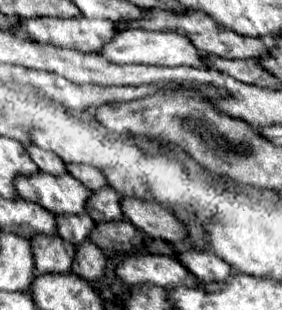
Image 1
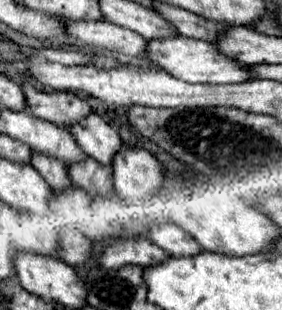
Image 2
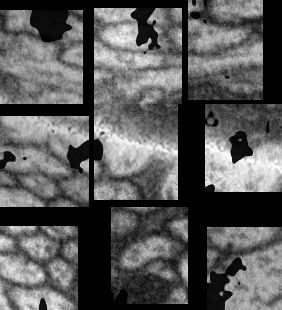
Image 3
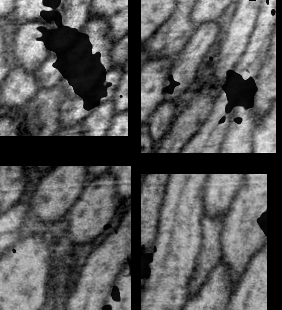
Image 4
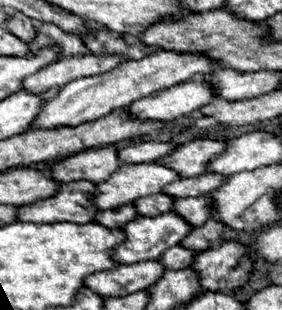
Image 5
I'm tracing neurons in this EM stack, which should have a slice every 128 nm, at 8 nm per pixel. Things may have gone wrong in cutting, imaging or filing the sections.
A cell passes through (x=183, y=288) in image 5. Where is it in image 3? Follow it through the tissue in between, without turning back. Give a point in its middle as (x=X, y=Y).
(x=20, y=269)

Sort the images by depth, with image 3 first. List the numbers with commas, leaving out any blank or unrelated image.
3, 2, 1, 4, 5

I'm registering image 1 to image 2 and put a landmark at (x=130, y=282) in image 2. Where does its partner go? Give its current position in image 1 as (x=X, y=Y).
(x=125, y=287)

